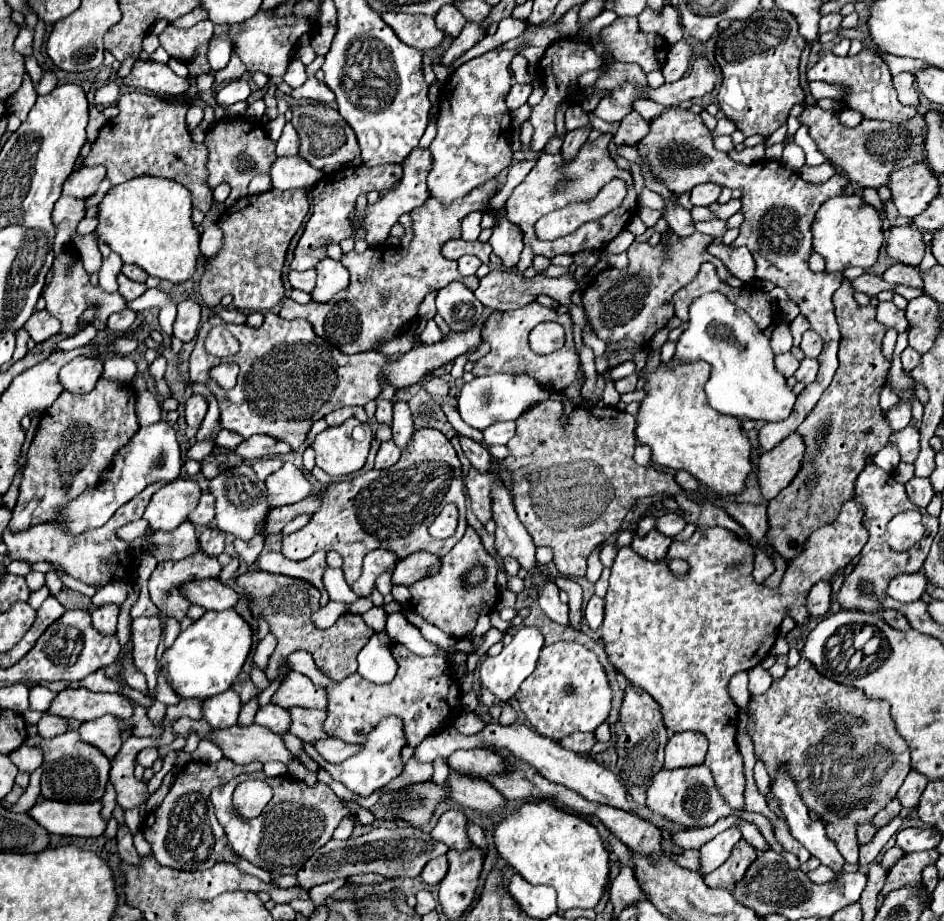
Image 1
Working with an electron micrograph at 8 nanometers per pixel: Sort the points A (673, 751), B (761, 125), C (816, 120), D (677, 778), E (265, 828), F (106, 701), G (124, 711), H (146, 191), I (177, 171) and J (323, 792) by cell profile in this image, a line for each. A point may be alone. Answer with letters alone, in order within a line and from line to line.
A
B
C
D
E J
F G
H
I

